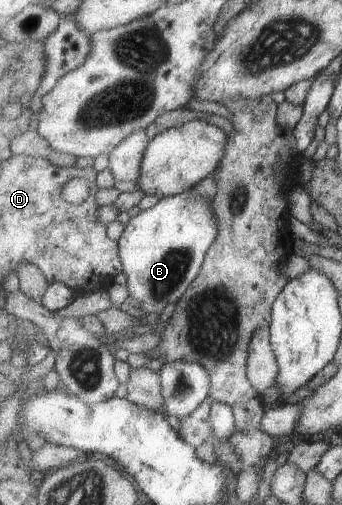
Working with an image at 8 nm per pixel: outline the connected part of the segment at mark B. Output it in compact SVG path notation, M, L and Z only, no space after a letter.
M193 188L174 196L162 196L152 208L143 210L130 218L118 243L124 273L127 275L131 302L141 305L140 308L144 312L160 314L171 303L176 304L200 275L204 259L219 235L220 218L217 217L213 200L201 197Z

